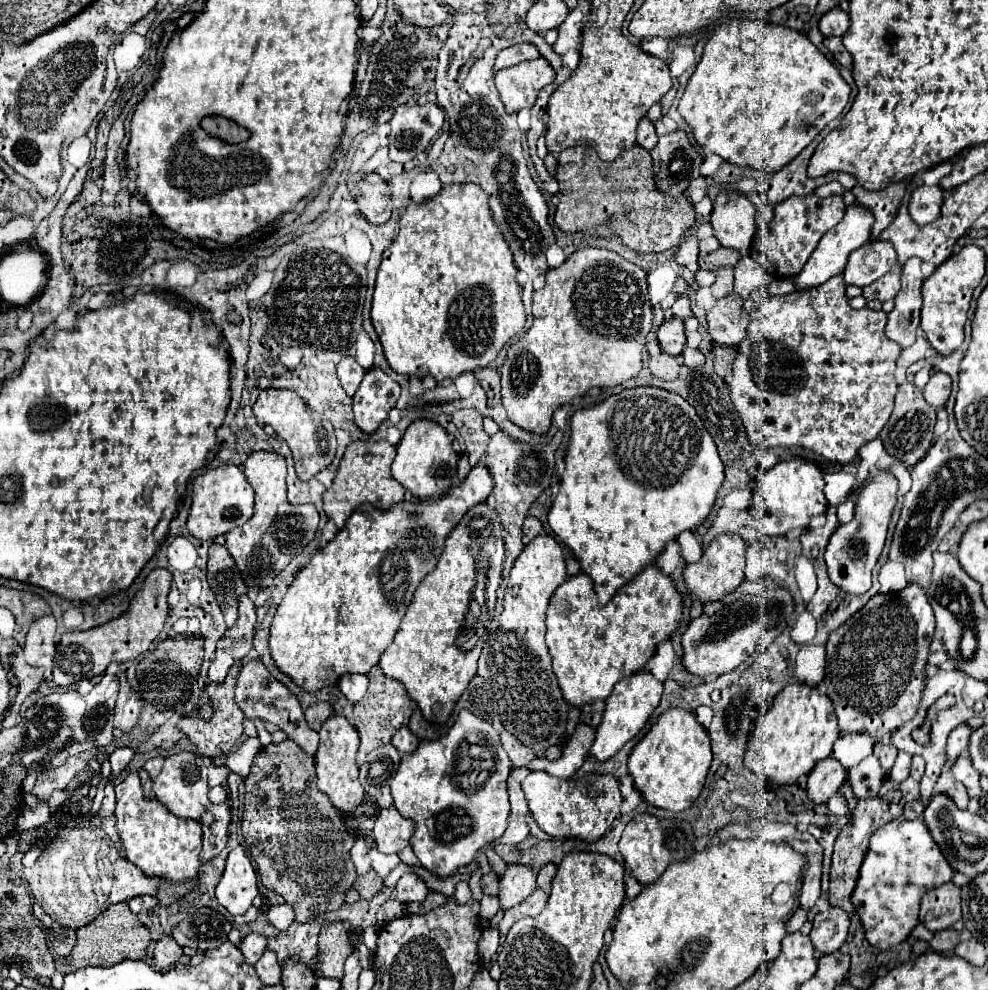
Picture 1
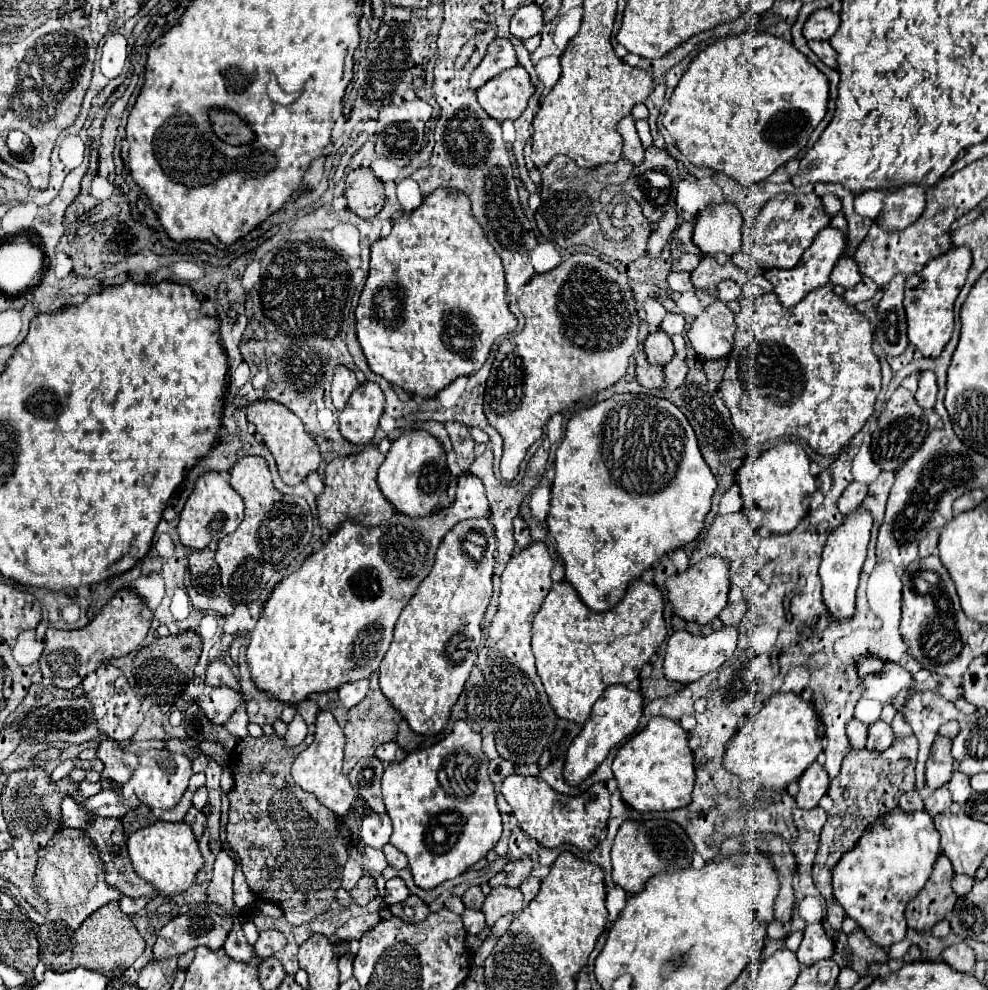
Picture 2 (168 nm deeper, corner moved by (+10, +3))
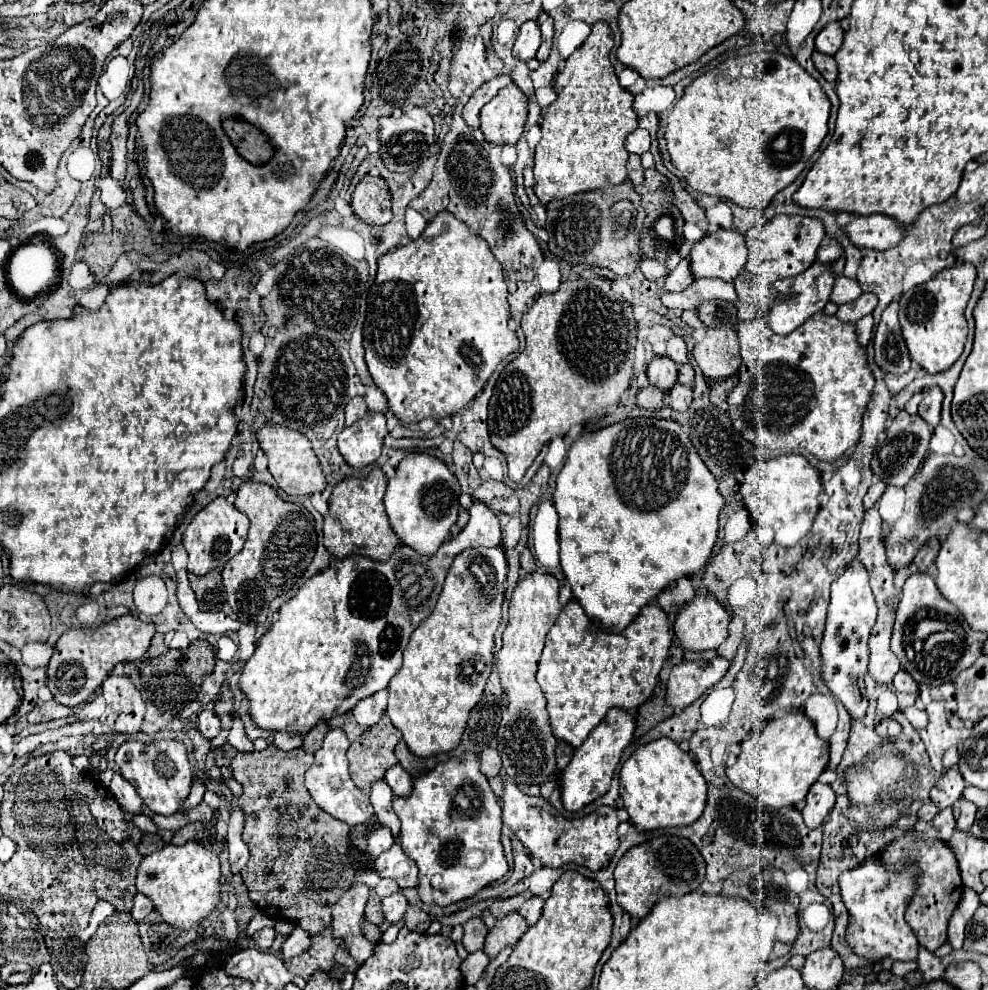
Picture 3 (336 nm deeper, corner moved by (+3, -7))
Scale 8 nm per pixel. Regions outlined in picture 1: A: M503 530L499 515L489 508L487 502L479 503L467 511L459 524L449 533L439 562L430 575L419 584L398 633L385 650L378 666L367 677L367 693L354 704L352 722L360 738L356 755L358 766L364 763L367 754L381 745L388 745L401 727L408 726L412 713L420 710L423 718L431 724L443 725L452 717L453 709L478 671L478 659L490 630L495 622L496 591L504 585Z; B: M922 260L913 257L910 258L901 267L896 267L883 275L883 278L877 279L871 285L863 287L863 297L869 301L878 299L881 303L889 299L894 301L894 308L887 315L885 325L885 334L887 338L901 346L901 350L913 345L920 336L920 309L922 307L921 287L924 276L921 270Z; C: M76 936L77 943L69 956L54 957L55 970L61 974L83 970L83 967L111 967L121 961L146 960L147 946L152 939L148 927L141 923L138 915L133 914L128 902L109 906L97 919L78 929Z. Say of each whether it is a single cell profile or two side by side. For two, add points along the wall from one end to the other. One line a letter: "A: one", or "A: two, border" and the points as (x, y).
A: two, border (378, 666), (402, 685), (418, 709)
B: two, border (899, 267), (900, 288), (893, 299)
C: one

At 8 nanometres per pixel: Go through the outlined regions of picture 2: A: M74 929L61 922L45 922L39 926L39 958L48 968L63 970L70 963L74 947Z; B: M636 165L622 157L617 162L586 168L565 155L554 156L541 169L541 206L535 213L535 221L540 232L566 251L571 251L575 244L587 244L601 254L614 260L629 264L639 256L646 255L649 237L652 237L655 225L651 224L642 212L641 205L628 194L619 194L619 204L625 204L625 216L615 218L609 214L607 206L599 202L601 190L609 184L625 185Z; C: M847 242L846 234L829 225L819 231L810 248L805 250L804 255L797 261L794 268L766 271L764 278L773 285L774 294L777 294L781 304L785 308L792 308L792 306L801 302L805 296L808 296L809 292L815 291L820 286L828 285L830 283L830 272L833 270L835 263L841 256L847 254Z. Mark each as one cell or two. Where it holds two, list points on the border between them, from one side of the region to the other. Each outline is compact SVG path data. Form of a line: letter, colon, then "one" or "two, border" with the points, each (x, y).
A: one
B: one
C: one

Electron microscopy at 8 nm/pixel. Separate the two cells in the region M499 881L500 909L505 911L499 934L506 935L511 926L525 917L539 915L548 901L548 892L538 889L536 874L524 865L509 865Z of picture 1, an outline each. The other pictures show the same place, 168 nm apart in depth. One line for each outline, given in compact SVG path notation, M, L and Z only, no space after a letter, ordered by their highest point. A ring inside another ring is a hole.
M509 865L499 881L498 899L500 909L508 911L538 889L536 874L524 865Z
M535 889L535 891L523 900L519 905L511 907L508 911L505 911L503 920L499 923L499 934L506 935L511 929L511 926L525 917L534 917L539 915L545 908L548 901L548 892L541 889Z

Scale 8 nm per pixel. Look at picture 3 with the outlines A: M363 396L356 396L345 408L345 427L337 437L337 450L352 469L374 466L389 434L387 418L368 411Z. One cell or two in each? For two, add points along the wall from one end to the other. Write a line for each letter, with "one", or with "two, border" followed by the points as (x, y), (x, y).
A: two, border (369, 411), (357, 420), (345, 427)

